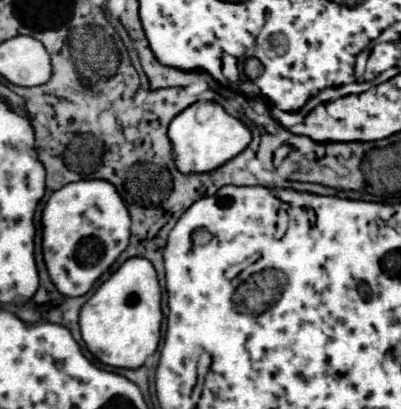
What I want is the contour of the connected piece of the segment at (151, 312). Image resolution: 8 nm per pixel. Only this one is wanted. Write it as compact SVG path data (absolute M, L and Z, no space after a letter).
M145 257L127 259L83 305L79 315L87 349L105 365L139 369L157 351L161 337L161 287L157 273Z

